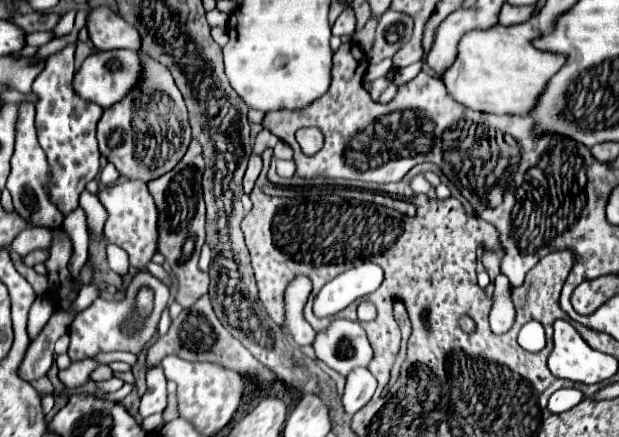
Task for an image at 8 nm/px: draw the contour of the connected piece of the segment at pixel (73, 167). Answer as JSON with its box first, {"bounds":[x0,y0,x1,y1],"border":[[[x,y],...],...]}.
{"bounds":[32,43,102,215],"border":[[[76,43],[66,45],[62,51],[52,53],[46,59],[46,69],[34,79],[32,91],[40,97],[36,103],[36,129],[40,147],[46,151],[50,161],[50,199],[54,205],[68,215],[78,207],[78,197],[84,191],[86,183],[92,181],[100,171],[100,151],[96,143],[96,123],[102,115],[102,107],[92,101],[82,101],[74,93],[74,49]]]}

